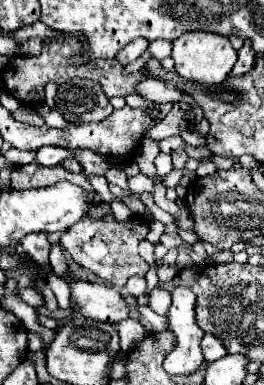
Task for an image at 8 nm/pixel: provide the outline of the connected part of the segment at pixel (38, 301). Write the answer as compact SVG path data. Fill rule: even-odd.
M28 286L28 288L18 288L18 296L20 300L24 300L28 306L32 308L40 308L44 306L44 296L40 292L36 292L36 288Z

